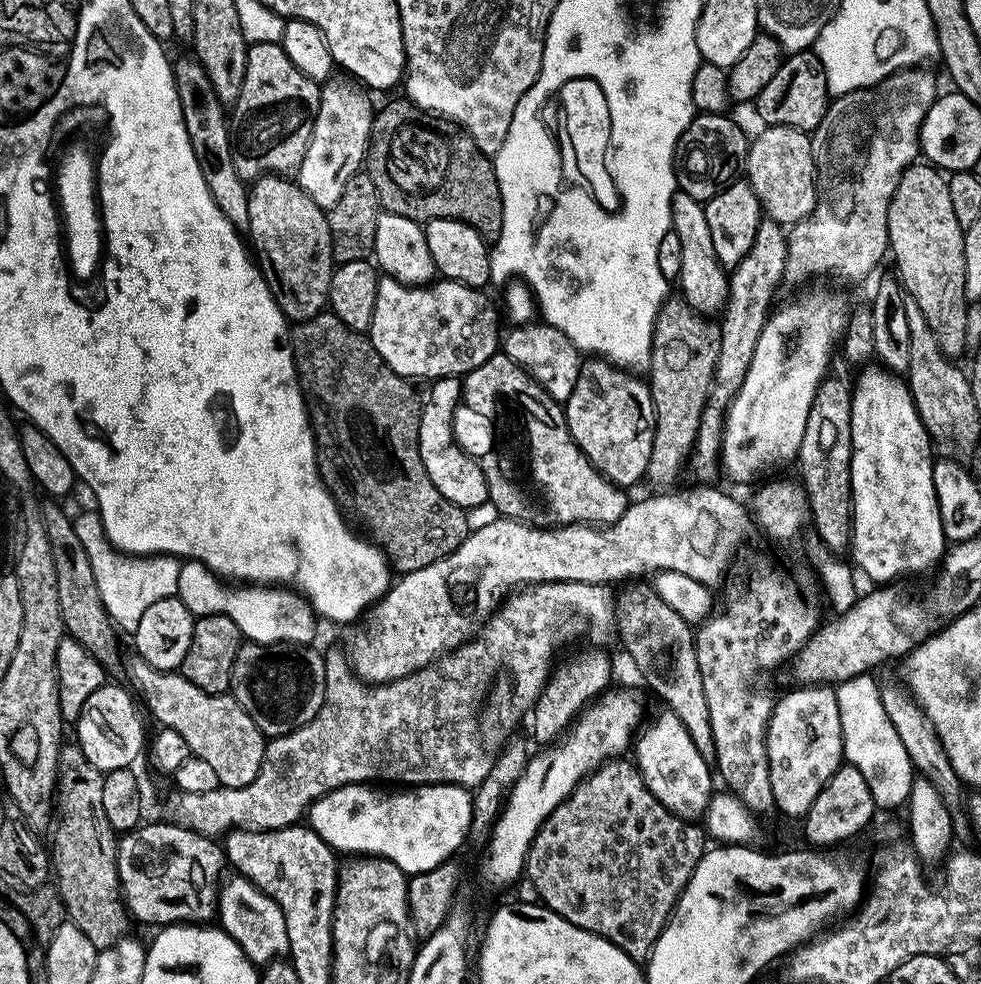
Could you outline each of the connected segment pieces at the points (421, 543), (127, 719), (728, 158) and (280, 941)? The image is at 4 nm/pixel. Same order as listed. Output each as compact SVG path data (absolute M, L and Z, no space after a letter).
M325 310L319 316L299 321L291 333L291 338L292 356L296 359L296 374L300 377L300 389L304 391L304 403L308 405L308 419L312 422L312 433L316 439L316 465L320 467L320 476L324 480L324 485L332 491L332 496L336 499L336 505L341 512L353 525L361 524L365 528L363 531L388 557L389 565L395 571L397 568L397 573L420 570L450 554L470 533L468 513L465 509L454 506L454 502L442 498L438 490L434 490L434 482L430 482L430 474L426 474L426 466L422 466L422 454L418 450L418 426L422 400L419 395L416 397L415 390L411 388L413 385L405 377L390 370L390 366L386 366L382 354L374 350L371 339L365 333L350 330L339 318L332 315L331 311Z
M112 682L104 683L98 690L94 690L94 694L90 694L90 698L86 698L86 706L82 706L82 714L74 722L75 743L79 744L82 754L86 754L88 762L103 773L132 768L140 751L146 748L144 724L140 721L141 709L138 704L136 709L132 701L133 693L125 688L119 688Z
M719 112L693 115L676 147L676 187L698 201L714 198L725 186L733 183L745 167L750 136L730 117Z
M232 874L218 888L218 924L224 933L246 954L252 964L263 966L271 960L289 955L288 935L286 934L286 918L280 907L258 886L254 886L245 876Z

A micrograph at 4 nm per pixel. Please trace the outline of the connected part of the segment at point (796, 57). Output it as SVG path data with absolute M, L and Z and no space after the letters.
M815 51L793 52L780 65L778 74L756 95L754 107L765 125L781 124L791 128L815 130L822 122L830 103L826 74Z

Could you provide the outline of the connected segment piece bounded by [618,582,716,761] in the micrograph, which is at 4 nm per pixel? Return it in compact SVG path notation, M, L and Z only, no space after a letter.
M636 582L633 588L628 588L623 593L622 591L618 596L618 636L624 639L624 648L632 655L632 660L638 667L644 671L644 680L665 700L667 711L675 714L676 717L686 726L686 732L690 734L690 738L694 742L694 746L698 746L698 750L702 754L702 758L711 761L715 757L716 751L714 750L714 734L712 733L712 726L710 724L710 706L706 706L706 690L702 690L702 674L698 670L698 654L696 653L696 638L694 635L693 625L686 623L682 618L682 614L674 614L674 610L670 610L670 606L666 606L666 602L662 602L662 598L644 582Z

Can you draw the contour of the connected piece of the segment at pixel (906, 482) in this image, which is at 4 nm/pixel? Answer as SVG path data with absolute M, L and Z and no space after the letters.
M865 366L859 369L860 376L854 380L852 393L852 409L850 410L850 434L852 435L852 461L850 462L850 484L852 486L852 539L850 541L850 560L857 569L860 568L869 576L870 579L876 580L877 585L884 586L889 582L896 582L899 576L916 576L919 572L924 572L927 568L935 569L939 565L945 551L946 539L943 532L942 518L939 512L939 500L935 494L934 470L932 469L934 454L932 447L934 441L928 435L926 426L918 414L916 404L912 400L912 392L907 383L897 373L883 367Z

